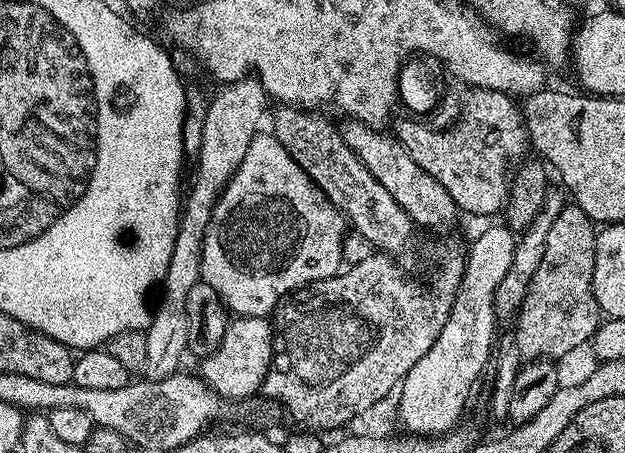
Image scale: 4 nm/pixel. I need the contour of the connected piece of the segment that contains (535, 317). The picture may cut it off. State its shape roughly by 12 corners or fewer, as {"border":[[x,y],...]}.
{"border":[[553,218],[513,324],[524,361],[567,356],[599,328],[595,221]]}

